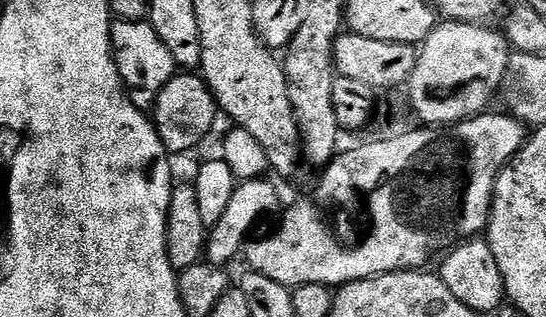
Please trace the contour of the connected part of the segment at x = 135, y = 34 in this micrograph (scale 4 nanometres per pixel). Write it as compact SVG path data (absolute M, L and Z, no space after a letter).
M146 19L115 20L110 26L110 42L114 62L132 103L138 109L149 110L160 95L160 91L164 91L164 87L176 75L172 51L164 47L164 39L156 35L156 31Z

